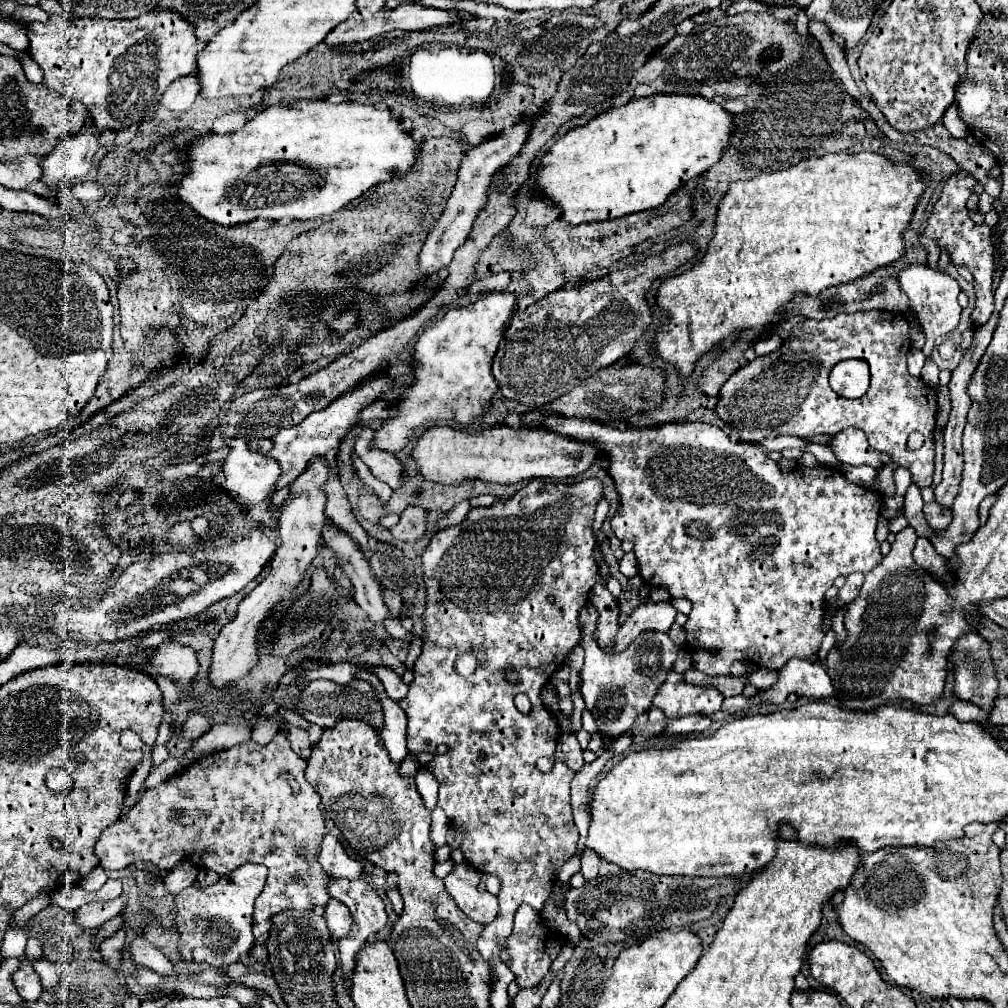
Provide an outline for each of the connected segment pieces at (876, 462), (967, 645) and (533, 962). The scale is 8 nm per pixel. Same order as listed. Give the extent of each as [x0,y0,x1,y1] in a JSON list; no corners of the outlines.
[[830,428,882,468],[950,632,998,710],[500,906,562,988]]

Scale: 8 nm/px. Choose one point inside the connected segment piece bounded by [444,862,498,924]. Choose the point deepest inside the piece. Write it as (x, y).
(462, 883)

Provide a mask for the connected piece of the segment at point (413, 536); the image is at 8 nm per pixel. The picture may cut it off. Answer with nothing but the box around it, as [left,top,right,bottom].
[390,506,428,544]

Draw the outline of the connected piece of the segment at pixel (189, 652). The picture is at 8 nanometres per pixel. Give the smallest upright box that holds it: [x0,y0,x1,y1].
[156,642,198,682]

